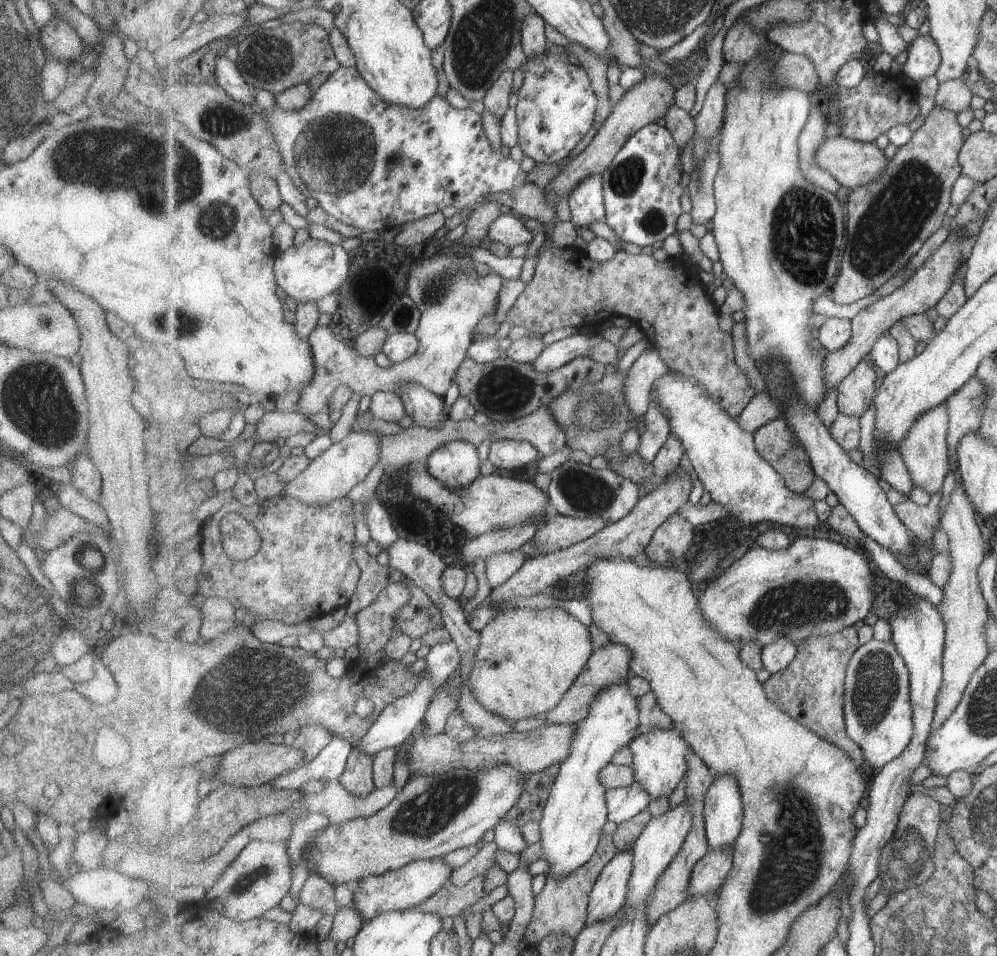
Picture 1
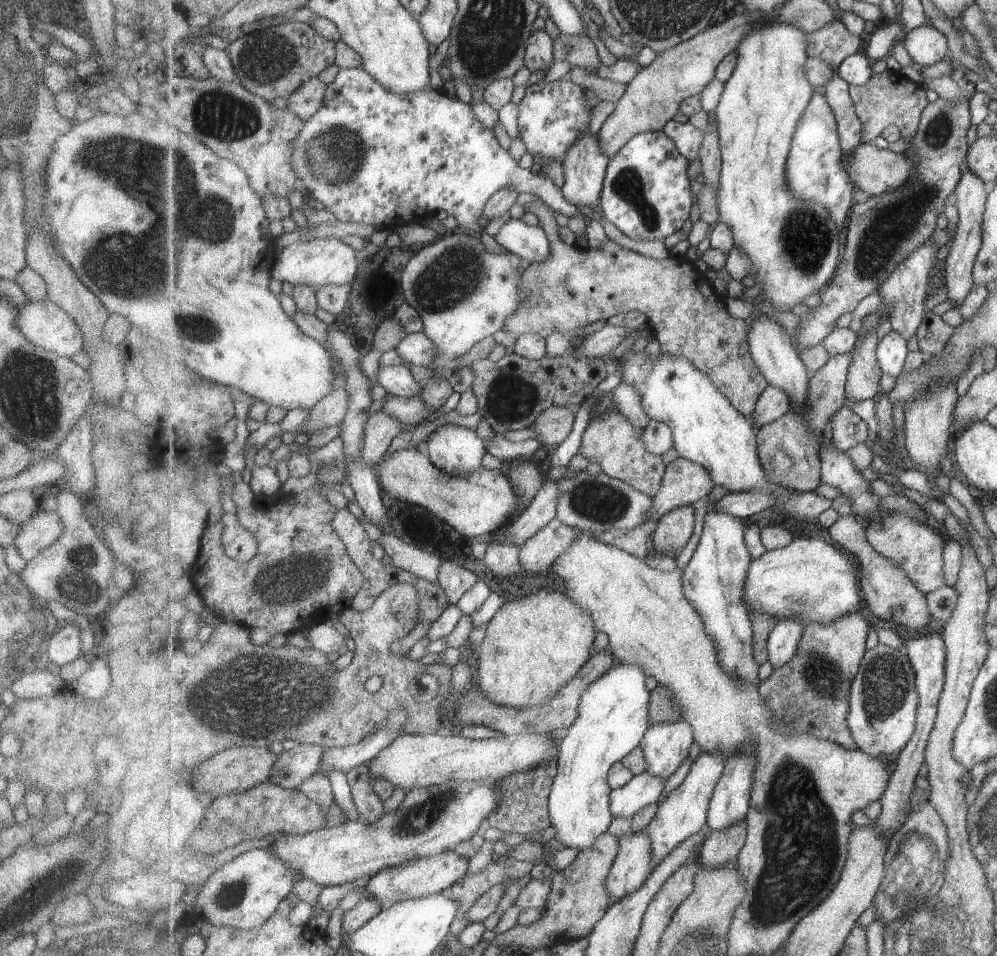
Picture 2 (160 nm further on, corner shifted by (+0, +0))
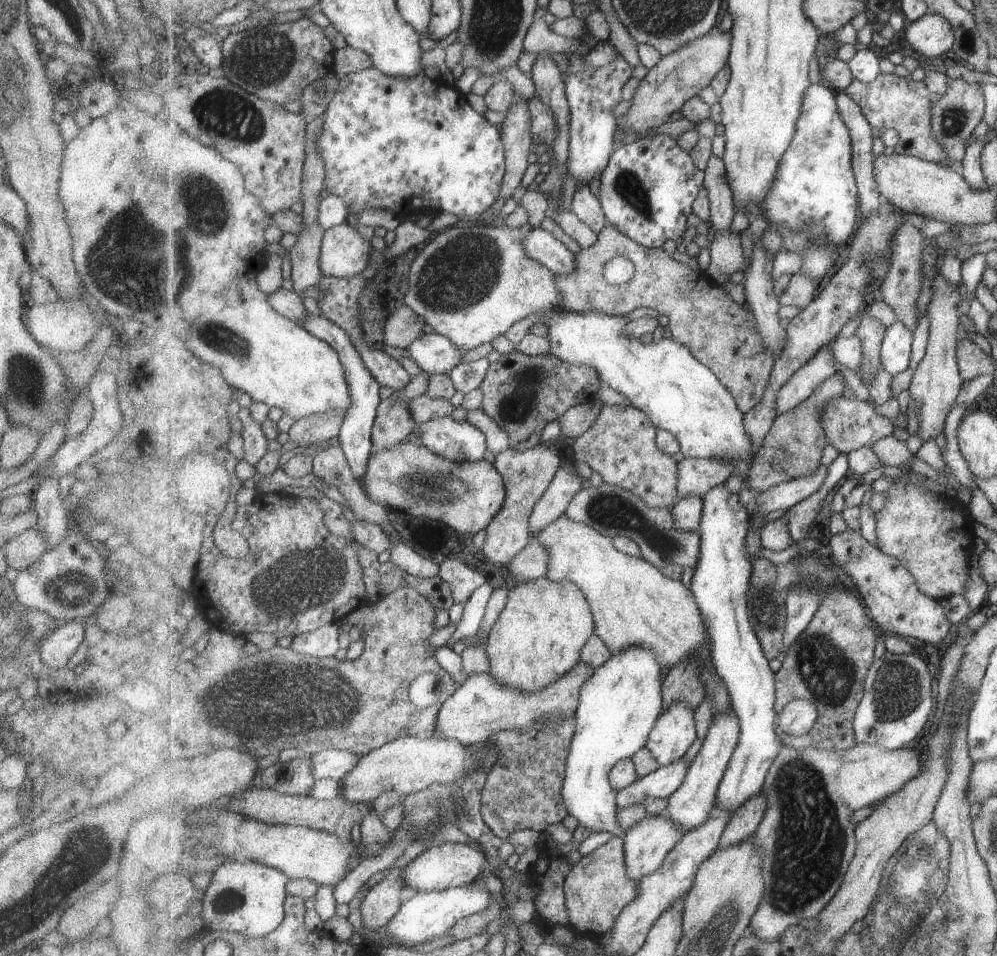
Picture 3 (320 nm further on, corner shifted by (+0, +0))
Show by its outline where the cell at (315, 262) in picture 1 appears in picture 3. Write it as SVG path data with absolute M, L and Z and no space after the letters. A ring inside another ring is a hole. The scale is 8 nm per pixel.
M346 222L327 229L322 242L321 266L324 275L350 277L363 274L374 252L366 240Z

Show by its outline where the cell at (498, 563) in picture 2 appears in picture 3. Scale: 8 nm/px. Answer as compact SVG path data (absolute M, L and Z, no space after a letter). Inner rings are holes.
M541 443L541 446L526 451L505 449L495 456L493 464L506 482L506 498L499 514L490 525L487 525L486 543L483 545L482 551L489 561L508 566L513 558L533 541L534 535L530 529L531 515L534 513L535 505L550 489L563 460L559 458L557 448Z

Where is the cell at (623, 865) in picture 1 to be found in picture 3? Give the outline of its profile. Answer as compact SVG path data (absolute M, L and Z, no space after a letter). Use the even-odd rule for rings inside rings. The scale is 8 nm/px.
M666 813L663 815L648 815L635 826L628 828L624 836L628 875L633 880L640 882L645 875L653 874L656 870L659 870L666 861L668 854L684 836L684 828Z

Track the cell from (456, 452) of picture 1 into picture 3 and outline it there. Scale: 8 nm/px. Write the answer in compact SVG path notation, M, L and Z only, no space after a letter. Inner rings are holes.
M453 416L424 422L416 428L416 434L421 445L430 448L442 457L458 463L483 460L489 449L486 434L479 427L471 424L468 420L458 421Z

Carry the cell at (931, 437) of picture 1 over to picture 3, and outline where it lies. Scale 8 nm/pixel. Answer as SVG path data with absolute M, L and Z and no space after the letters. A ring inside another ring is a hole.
M939 273L935 277L934 295L928 306L930 337L927 356L916 368L908 388L914 419L912 431L918 433L925 441L935 439L938 434L944 432L947 417L964 385L965 380L961 374L958 359L960 339L957 335L961 324L959 304L963 300L963 295L945 276Z

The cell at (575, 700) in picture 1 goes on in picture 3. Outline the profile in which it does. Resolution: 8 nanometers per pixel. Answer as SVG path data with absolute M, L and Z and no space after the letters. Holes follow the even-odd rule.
M580 662L567 674L552 682L546 689L530 693L521 689L512 689L502 685L491 673L475 673L458 687L442 704L435 737L453 739L465 746L475 744L489 745L495 733L511 729L533 728L539 723L556 723L576 714L580 703L582 686L595 669Z

